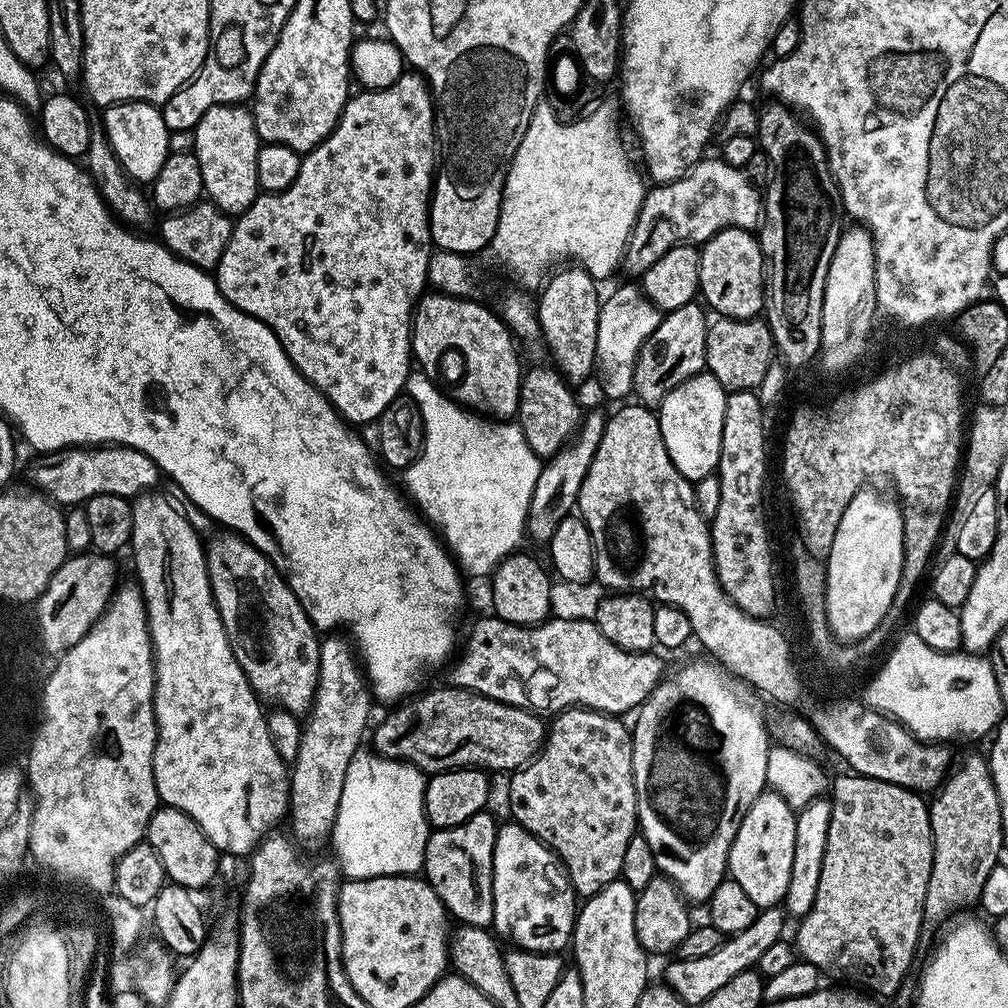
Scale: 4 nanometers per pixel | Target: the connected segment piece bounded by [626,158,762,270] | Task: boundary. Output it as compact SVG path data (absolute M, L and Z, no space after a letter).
M722 158L705 159L689 168L678 180L656 186L644 197L626 256L648 269L677 242L707 242L724 228L753 229L762 214L762 196L753 188L741 169L730 166Z

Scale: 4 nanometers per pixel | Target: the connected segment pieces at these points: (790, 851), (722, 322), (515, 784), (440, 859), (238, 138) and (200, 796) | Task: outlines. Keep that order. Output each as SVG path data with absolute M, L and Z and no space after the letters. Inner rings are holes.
M766 790L750 806L738 826L738 834L728 851L727 875L746 890L757 909L777 907L790 886L790 866L794 866L796 812L777 792Z
M716 318L708 325L704 362L707 371L718 378L718 382L728 392L747 392L759 388L767 367L774 360L775 352L776 343L772 341L767 319Z
M577 706L555 713L551 720L546 728L546 743L537 755L523 768L511 773L508 808L515 823L537 836L560 857L573 888L581 897L587 898L617 880L626 845L638 832L632 734L629 725L624 725L619 715L599 712L594 708Z
M485 810L458 826L435 829L424 851L423 875L448 909L449 917L461 925L492 928L494 918L494 842L498 820Z
M239 103L214 106L206 110L206 114L202 114L194 135L194 151L202 170L207 199L229 214L239 214L249 208L258 195L256 155L262 145L256 132L256 119L251 111Z
M160 490L142 492L132 500L134 530L130 553L136 563L135 579L148 605L148 629L156 661L154 703L158 727L152 759L156 793L167 807L185 812L206 833L217 852L247 857L279 825L276 823L289 815L290 768L280 752L274 750L268 717L265 709L260 709L262 701L250 686L224 628L212 596L201 533L175 506Z

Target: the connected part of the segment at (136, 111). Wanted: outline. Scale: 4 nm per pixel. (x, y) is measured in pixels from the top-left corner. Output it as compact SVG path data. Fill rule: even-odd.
M126 100L123 104L107 105L103 112L102 131L125 173L136 182L155 180L170 155L170 147L168 148L170 133L164 121L163 111L157 105L147 104L141 100Z

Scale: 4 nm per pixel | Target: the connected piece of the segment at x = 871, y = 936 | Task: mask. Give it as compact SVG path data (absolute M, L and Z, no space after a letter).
M855 774L840 776L836 781L831 781L830 799L832 813L830 814L830 834L826 838L826 850L822 858L822 878L818 878L818 894L814 894L814 906L799 921L800 929L796 932L794 947L799 959L810 961L813 966L820 969L821 973L832 976L845 976L848 980L857 980L869 988L869 993L877 992L880 996L895 997L901 984L905 983L908 967L916 956L916 947L920 944L920 928L925 927L924 903L926 902L926 886L930 886L930 870L934 858L934 842L930 830L930 814L928 804L921 793L913 792L911 788L903 788L890 782L882 782L878 778L866 778Z

